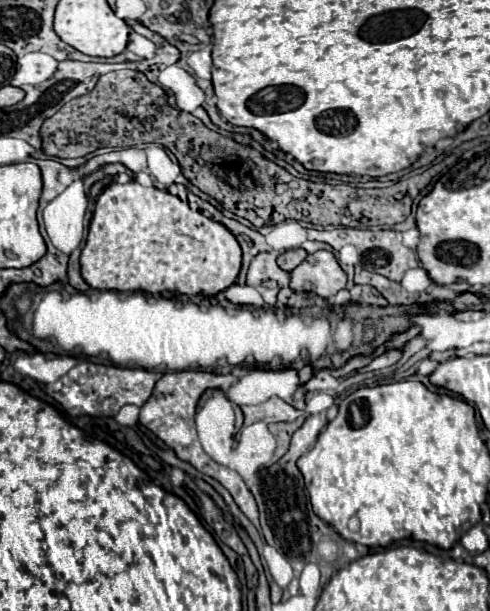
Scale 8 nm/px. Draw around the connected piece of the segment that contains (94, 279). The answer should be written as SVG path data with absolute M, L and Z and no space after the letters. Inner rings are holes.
M134 179L124 185L112 183L98 195L88 239L79 259L82 277L94 289L144 291L152 295L158 295L162 291L184 295L216 295L236 281L240 261L240 245L222 223L200 213L198 208L191 208L188 201L180 201L179 197L170 195L169 191L144 187Z

